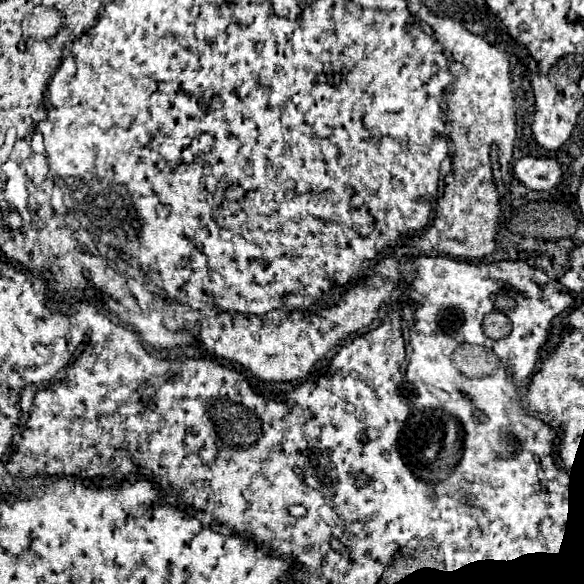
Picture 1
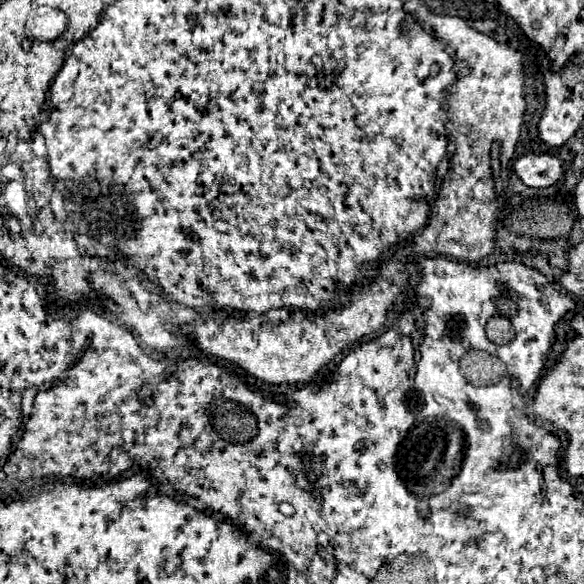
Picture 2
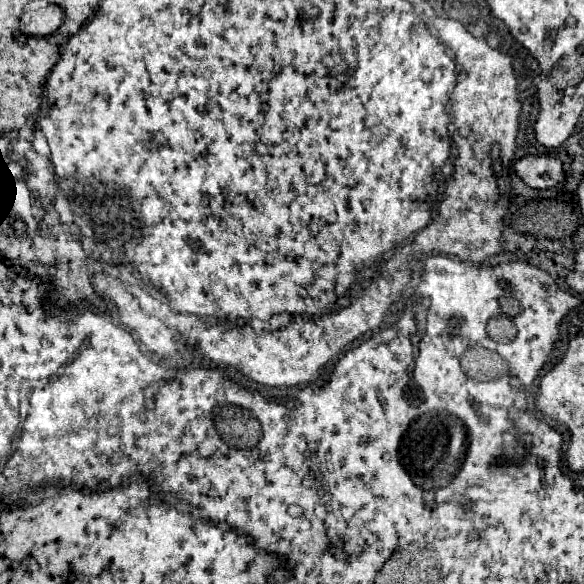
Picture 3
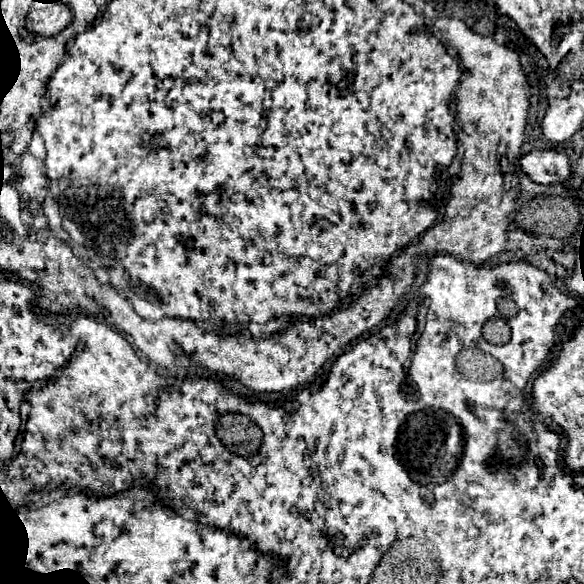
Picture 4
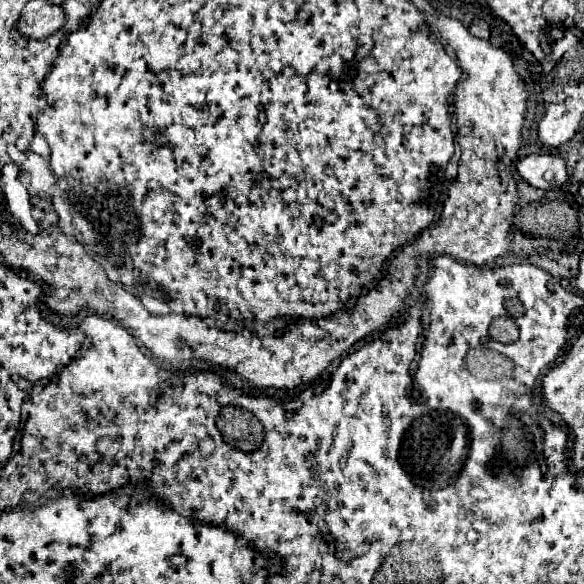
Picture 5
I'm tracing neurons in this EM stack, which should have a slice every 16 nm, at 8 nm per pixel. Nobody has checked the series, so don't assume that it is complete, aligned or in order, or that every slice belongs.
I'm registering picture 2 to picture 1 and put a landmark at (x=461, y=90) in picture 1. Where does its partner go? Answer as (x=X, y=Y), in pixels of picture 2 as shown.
(x=464, y=88)

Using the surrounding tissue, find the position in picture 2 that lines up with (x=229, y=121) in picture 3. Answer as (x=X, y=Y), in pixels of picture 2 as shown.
(x=227, y=120)

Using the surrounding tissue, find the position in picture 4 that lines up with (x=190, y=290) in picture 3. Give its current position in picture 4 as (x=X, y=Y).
(x=183, y=292)

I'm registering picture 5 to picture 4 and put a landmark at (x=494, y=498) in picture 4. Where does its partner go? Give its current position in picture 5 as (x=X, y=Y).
(x=495, y=501)

